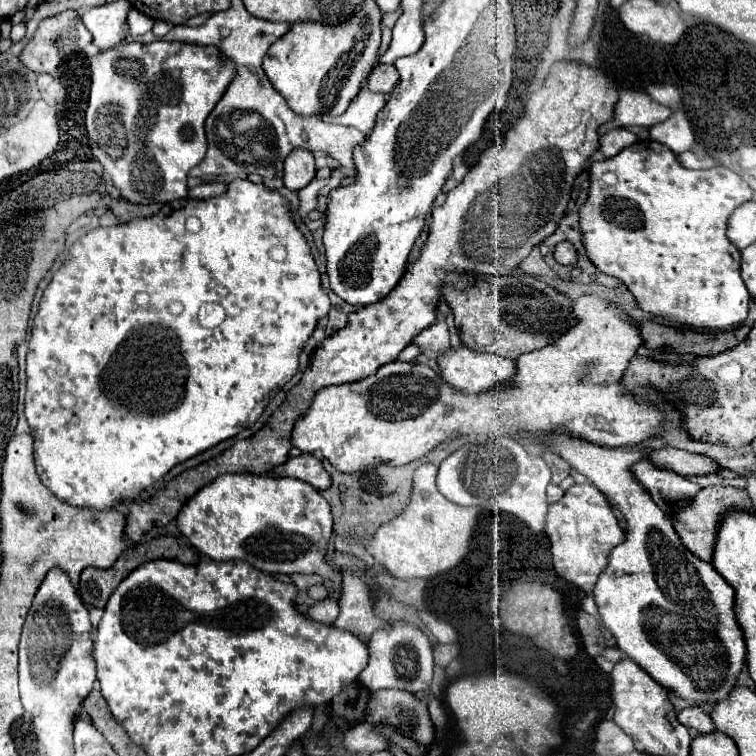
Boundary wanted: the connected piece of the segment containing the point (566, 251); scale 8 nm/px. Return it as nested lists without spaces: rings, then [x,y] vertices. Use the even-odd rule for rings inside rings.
[[[562,241],[554,249],[554,259],[560,265],[574,265],[576,263],[576,251],[568,241]]]

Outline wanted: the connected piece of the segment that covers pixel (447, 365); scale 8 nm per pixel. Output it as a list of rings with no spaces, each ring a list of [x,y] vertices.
[[[460,345],[458,349],[446,349],[436,363],[442,377],[452,383],[452,387],[460,387],[460,391],[468,393],[494,387],[496,383],[508,379],[514,367],[514,361],[510,359],[492,353],[478,353],[466,345]]]

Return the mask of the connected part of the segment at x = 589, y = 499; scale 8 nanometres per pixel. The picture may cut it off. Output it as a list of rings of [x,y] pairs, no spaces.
[[[584,483],[572,485],[570,489],[572,491],[568,491],[558,503],[550,505],[544,521],[544,533],[550,539],[550,553],[556,573],[568,583],[584,591],[592,591],[600,571],[604,571],[608,565],[606,561],[610,551],[620,545],[626,535],[612,512],[610,501],[598,487]]]

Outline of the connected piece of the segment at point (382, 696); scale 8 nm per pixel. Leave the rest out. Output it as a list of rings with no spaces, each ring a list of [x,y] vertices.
[[[374,691],[366,721],[400,727],[406,735],[426,747],[434,739],[434,725],[428,715],[428,707],[406,691]]]

